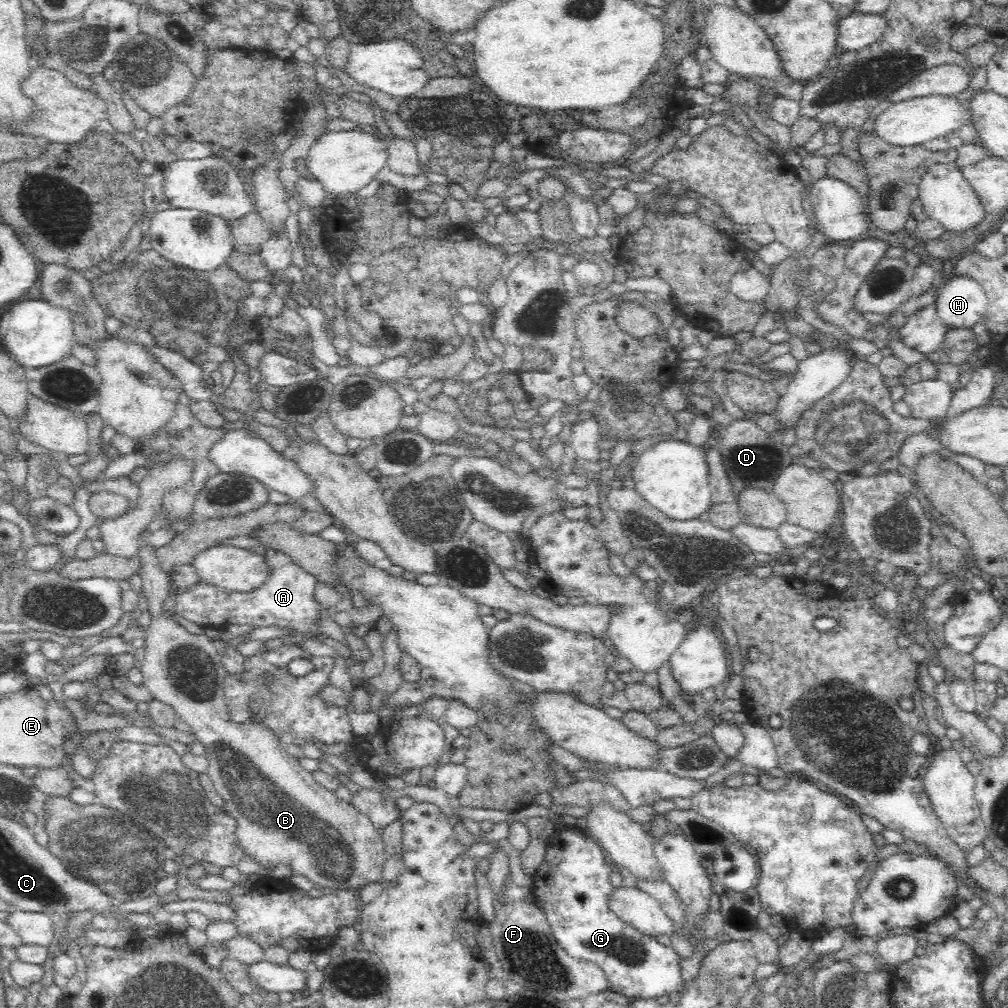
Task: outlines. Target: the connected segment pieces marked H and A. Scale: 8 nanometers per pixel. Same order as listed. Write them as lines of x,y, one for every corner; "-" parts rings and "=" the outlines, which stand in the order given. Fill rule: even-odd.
954,276
937,292
934,307
940,324
948,329
970,329
980,322
988,299
982,286
968,278
=
265,549
264,555
265,580
256,590
248,593
225,593
212,585
200,581
187,591
175,596
175,612
201,627
215,627
219,630
227,625
249,625
264,628
265,626
292,629
290,635
280,636
284,643
300,645
304,639
323,642
326,634
317,625
318,614
321,612
318,603
312,599
316,583
319,581
314,575
308,574
298,566
287,554
278,550

